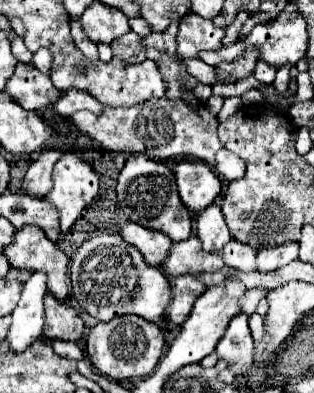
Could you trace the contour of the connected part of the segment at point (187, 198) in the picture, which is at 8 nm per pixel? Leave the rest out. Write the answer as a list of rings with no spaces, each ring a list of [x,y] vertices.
[[[200,160],[178,162],[174,166],[174,176],[180,198],[192,212],[202,212],[208,208],[218,198],[222,188],[218,176],[210,170],[208,164],[202,164]]]

